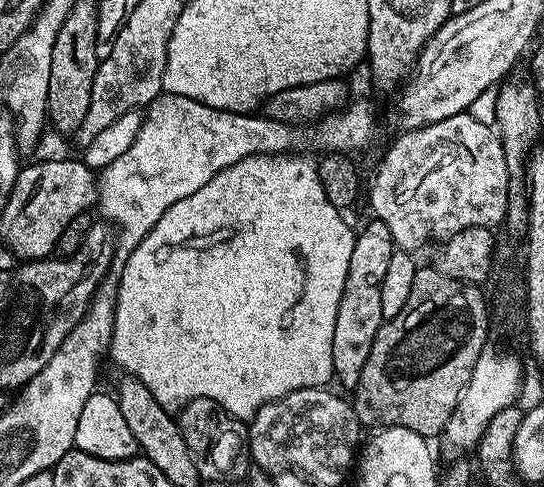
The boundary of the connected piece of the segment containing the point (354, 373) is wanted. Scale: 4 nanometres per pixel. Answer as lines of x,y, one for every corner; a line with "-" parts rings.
370,220
354,240
352,264
348,280
344,280
344,296
340,300
340,312
336,312
336,332
332,338
334,378
349,388
357,387
358,378
372,352
372,340
376,340
376,332
384,321
380,290
384,288
384,276
388,273
388,264
395,249
392,232
377,220

